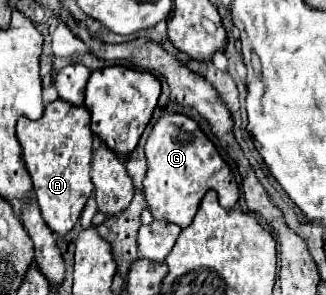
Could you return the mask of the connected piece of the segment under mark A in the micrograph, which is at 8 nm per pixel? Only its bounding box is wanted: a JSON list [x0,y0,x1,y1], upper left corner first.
[17,99,93,237]

